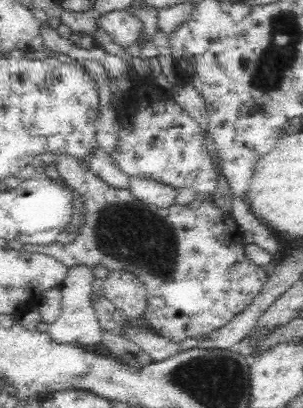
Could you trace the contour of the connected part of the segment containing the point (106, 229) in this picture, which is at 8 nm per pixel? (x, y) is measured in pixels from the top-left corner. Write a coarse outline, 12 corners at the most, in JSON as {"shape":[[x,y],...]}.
{"shape":[[47,158],[83,198],[66,268],[147,287],[144,326],[207,335],[268,276],[223,200],[169,210]]}

